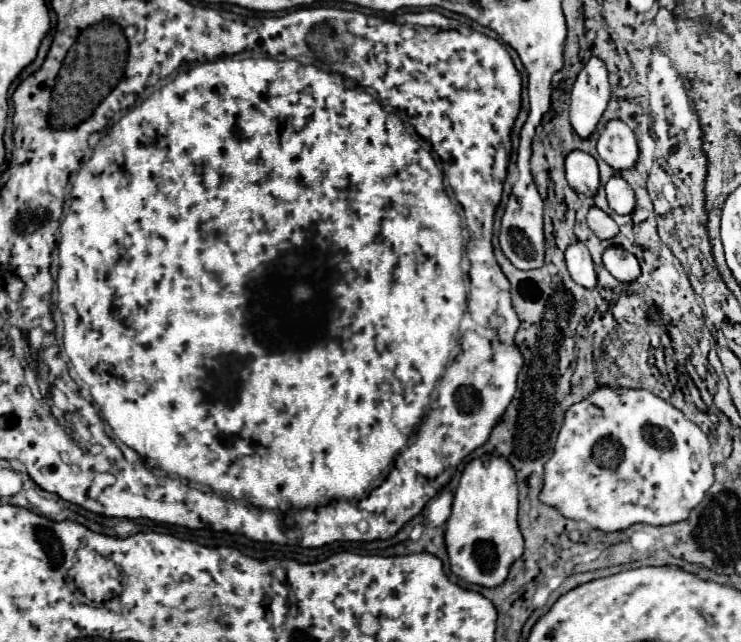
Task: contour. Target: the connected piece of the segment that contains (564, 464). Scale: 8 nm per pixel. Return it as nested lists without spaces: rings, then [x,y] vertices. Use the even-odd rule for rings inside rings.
[[[599,386],[587,398],[567,408],[553,456],[545,464],[539,500],[557,508],[565,518],[583,520],[601,532],[625,530],[639,522],[653,526],[675,524],[689,516],[713,484],[713,462],[709,454],[711,446],[701,428],[653,392],[633,388],[617,392],[609,386]],[[595,454],[603,454],[603,462]]]

